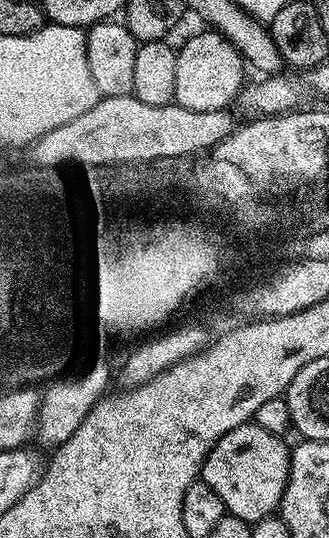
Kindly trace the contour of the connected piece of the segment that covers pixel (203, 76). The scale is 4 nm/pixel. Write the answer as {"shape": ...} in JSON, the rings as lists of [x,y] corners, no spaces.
{"shape":[[[215,31],[196,33],[184,46],[179,46],[176,62],[178,71],[174,79],[175,104],[190,111],[218,111],[228,109],[239,98],[246,84],[246,62],[240,52],[224,36]]]}

